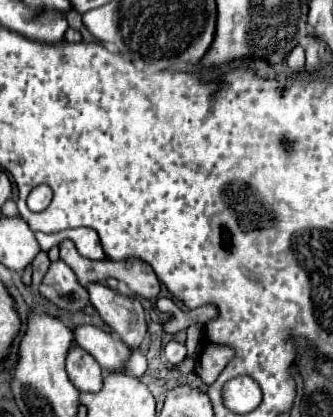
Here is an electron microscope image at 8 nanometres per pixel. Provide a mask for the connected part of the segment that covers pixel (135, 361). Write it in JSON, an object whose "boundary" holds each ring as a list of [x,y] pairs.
{"boundary":[[[132,352],[132,356],[130,356],[130,360],[128,360],[128,366],[130,366],[130,372],[132,372],[132,376],[136,376],[136,378],[140,378],[144,372],[146,372],[146,356],[142,356],[142,354],[138,354],[138,352]]]}

